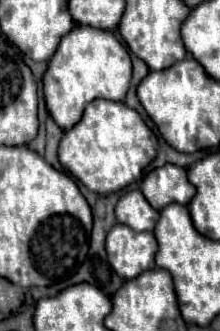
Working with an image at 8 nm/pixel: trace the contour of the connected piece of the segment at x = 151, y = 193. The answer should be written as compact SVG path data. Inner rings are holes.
M166 164L162 168L152 170L142 182L142 194L154 206L154 210L162 210L170 202L188 204L194 198L194 186L190 186L186 178L186 170L174 164Z

